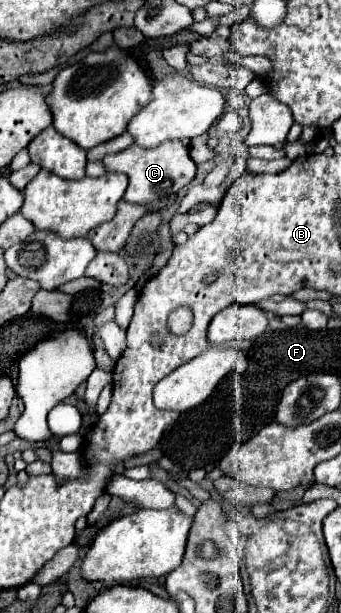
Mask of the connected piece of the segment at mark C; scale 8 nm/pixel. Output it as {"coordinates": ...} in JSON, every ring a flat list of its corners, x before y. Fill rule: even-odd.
{"coordinates":[[164,141,154,149,144,149,144,147,132,145,126,151,106,155,102,159,102,163,104,163,106,171,116,171,116,173,128,175,130,183,128,183,128,189,124,193,124,201,138,203,138,205,146,205,146,203,158,201,164,195,178,193,196,175,196,165,190,159,188,147,184,147,180,141]]}

